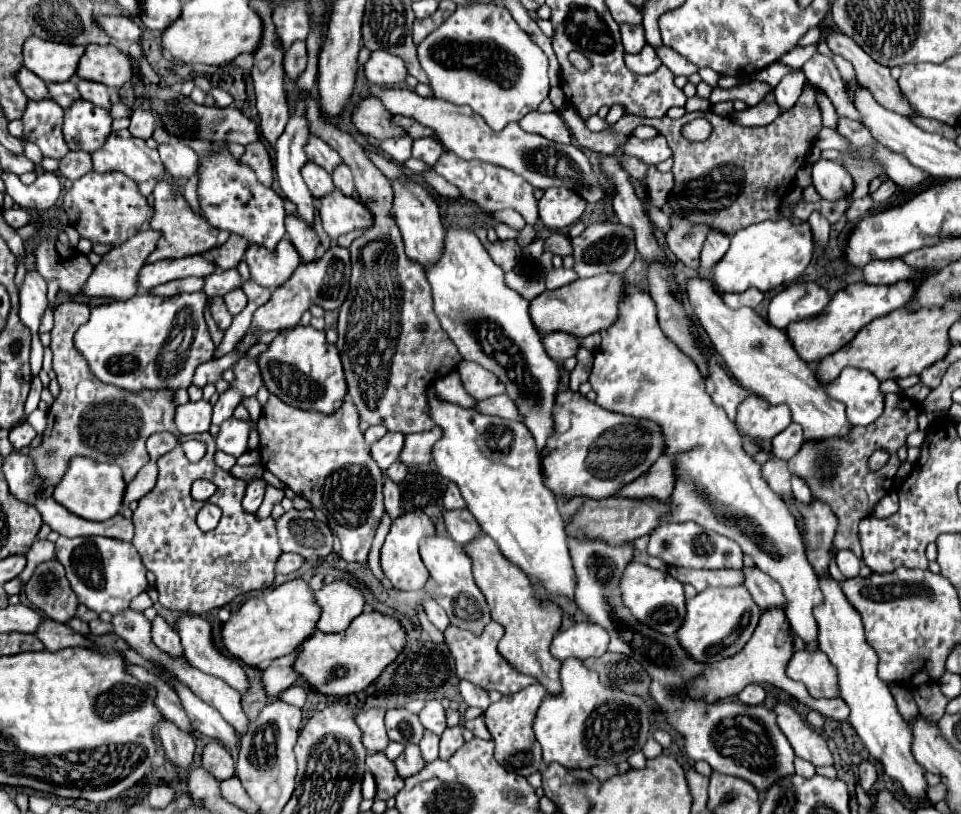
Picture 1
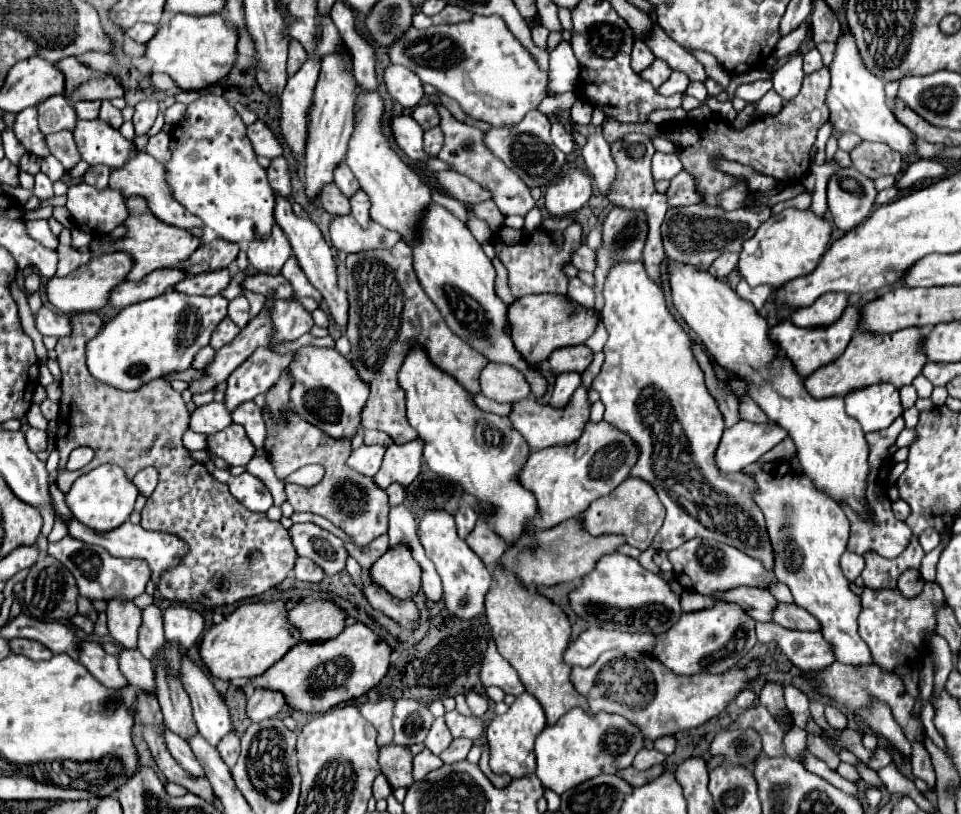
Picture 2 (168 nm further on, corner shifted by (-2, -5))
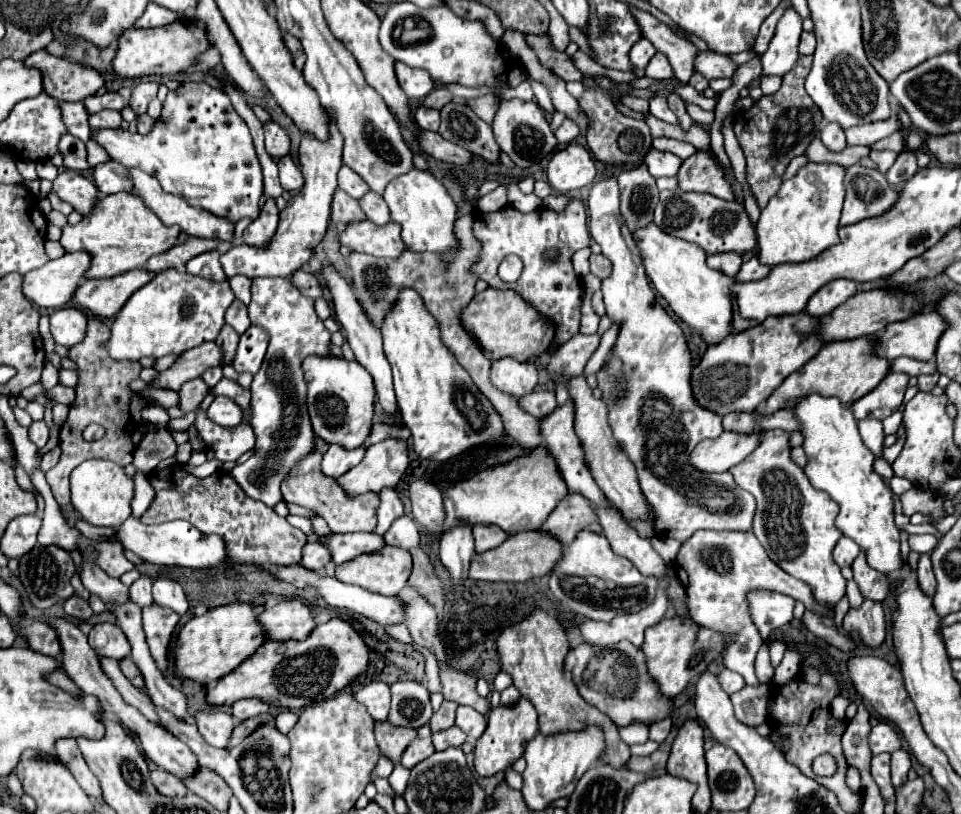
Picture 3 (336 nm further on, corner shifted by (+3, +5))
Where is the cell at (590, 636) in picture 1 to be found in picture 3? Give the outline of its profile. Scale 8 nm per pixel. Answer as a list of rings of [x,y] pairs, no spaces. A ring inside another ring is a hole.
[[[664,578],[658,581],[658,587],[655,595],[655,601],[631,615],[615,617],[613,621],[583,621],[579,625],[583,641],[589,645],[601,645],[601,647],[615,647],[619,641],[627,639],[635,647],[643,645],[645,629],[659,623],[667,611],[669,601],[667,599],[667,587],[670,578]]]

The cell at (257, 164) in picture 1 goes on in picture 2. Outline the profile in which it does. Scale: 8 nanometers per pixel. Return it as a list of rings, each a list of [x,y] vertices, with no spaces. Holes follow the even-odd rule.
[[[276,157],[272,159],[272,165],[268,167],[268,179],[274,191],[278,191],[280,195],[288,197],[292,193],[292,183],[290,183],[290,167],[288,161],[284,157]]]

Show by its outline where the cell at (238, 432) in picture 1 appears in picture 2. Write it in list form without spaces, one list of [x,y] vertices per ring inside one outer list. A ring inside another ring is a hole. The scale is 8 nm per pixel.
[[[232,423],[220,433],[208,435],[206,441],[208,441],[208,451],[222,457],[228,465],[246,465],[256,451],[252,441],[246,437],[244,429],[236,423]]]

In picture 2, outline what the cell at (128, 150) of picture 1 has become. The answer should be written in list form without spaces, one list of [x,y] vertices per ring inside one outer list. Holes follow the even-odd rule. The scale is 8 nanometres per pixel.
[[[136,153],[122,169],[114,169],[112,171],[112,179],[110,179],[110,189],[116,189],[122,193],[122,197],[142,197],[150,211],[154,213],[156,219],[160,219],[162,223],[180,227],[180,229],[192,229],[192,227],[200,227],[204,229],[204,223],[194,217],[192,213],[188,213],[186,207],[182,207],[180,203],[176,203],[176,199],[172,199],[172,195],[168,195],[168,187],[164,187],[164,167],[160,167],[160,163],[156,159],[152,159],[148,153]]]

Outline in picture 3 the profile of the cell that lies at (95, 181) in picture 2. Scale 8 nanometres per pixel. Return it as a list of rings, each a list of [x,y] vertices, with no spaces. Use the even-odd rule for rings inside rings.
[[[117,161],[99,163],[91,171],[93,171],[93,181],[103,195],[131,191],[131,183],[127,179],[127,169],[123,165],[119,165]]]

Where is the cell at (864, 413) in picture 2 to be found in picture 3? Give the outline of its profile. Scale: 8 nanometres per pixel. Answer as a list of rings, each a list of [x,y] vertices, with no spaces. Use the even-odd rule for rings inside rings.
[[[889,373],[873,391],[865,397],[857,399],[851,409],[857,421],[861,419],[877,419],[883,421],[893,415],[903,403],[903,395],[907,389],[909,377],[905,373]]]

